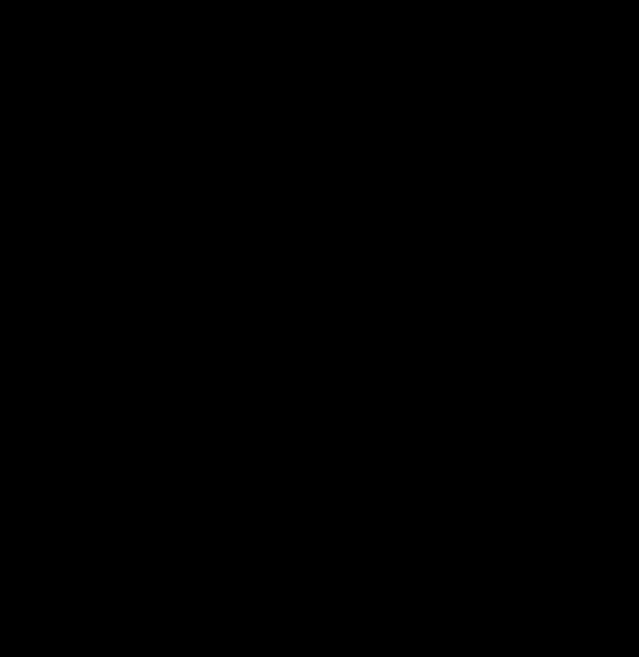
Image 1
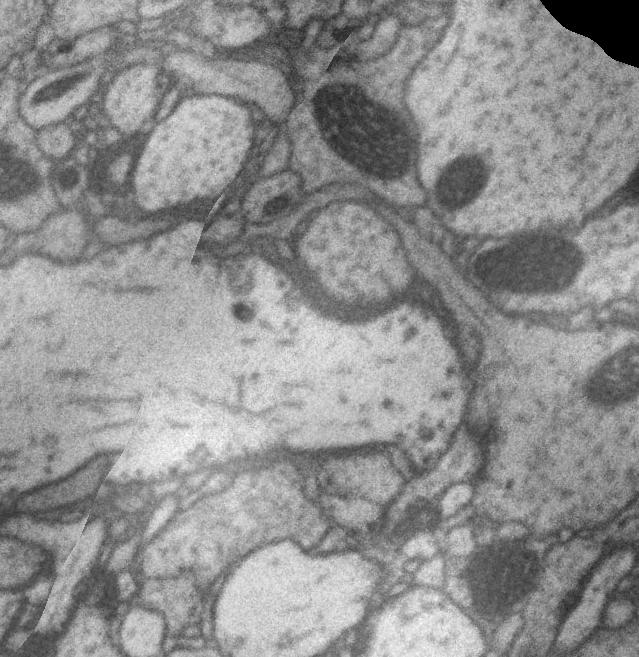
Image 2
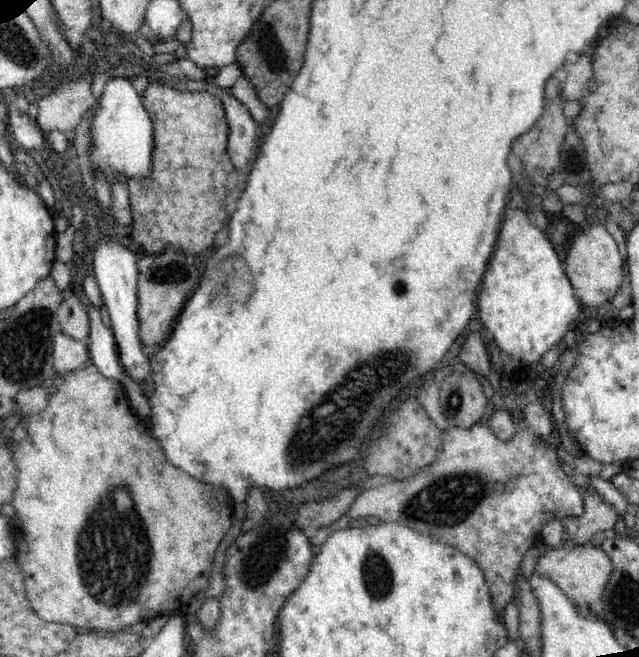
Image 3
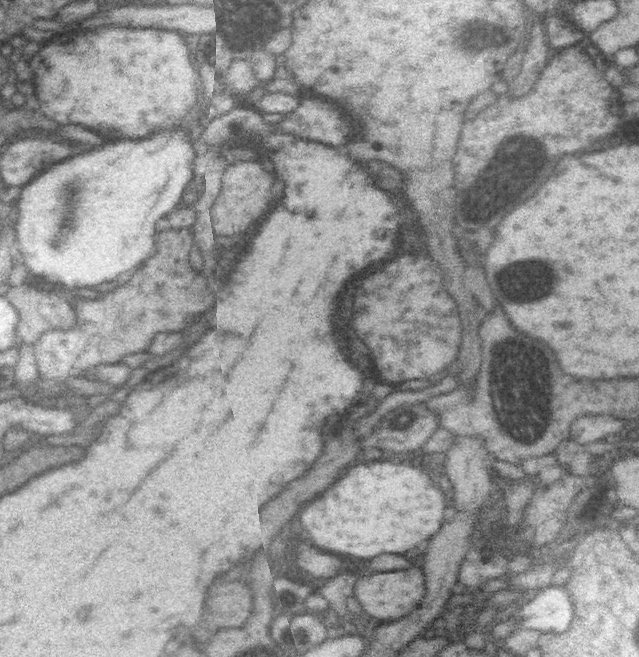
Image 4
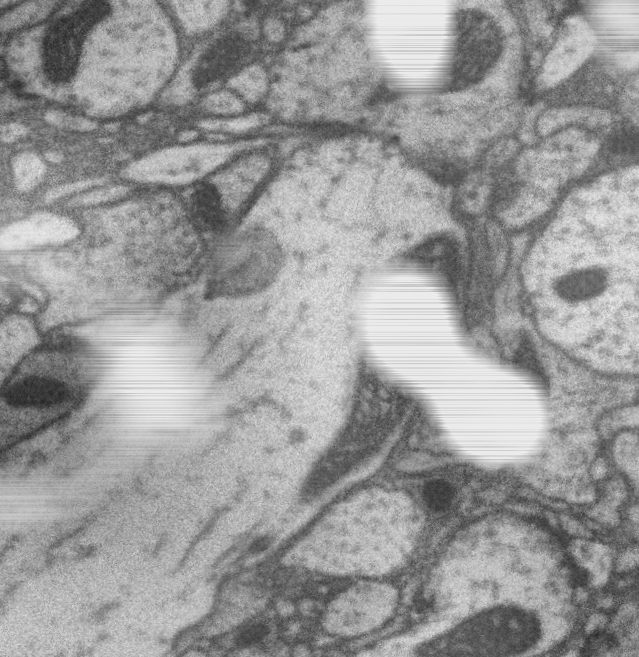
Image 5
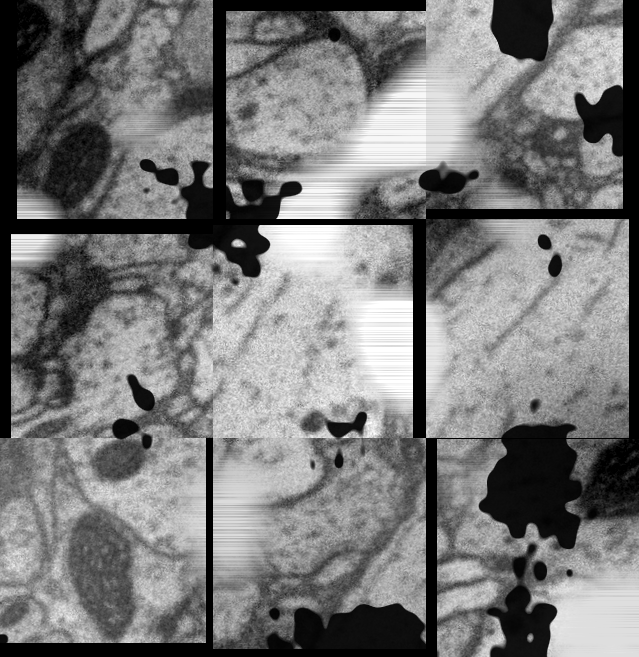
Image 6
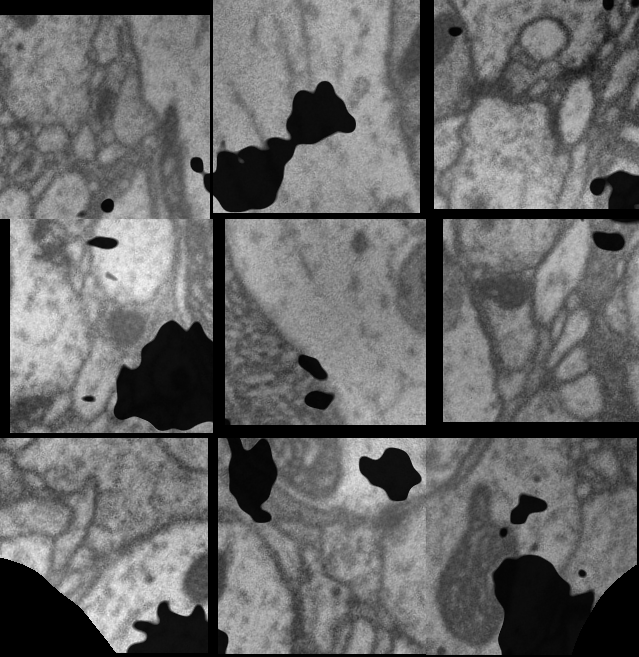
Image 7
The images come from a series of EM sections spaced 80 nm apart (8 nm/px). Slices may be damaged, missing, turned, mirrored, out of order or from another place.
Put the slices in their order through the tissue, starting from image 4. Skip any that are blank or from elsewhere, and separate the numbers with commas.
4, 2, 6, 3, 5, 7

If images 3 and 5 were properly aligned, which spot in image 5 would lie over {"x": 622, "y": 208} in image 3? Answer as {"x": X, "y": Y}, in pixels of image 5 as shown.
{"x": 323, "y": 655}

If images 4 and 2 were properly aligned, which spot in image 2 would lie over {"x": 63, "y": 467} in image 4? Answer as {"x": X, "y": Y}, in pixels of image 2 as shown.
{"x": 80, "y": 457}

